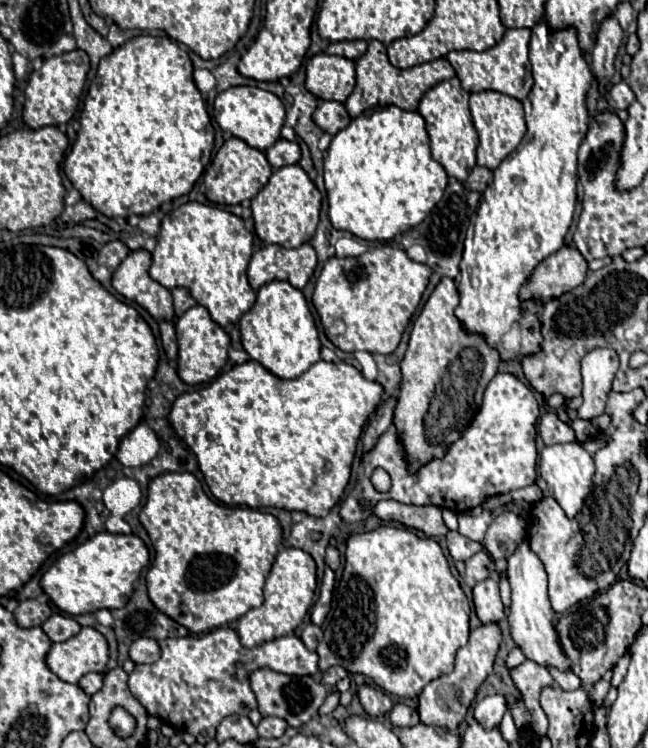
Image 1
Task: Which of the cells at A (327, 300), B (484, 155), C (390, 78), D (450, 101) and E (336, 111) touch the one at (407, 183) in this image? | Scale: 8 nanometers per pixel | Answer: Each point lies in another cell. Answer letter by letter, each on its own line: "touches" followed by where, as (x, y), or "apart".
A: touches (383, 241)
B: apart
C: touches (383, 107)
D: touches (429, 145)
E: touches (342, 128)

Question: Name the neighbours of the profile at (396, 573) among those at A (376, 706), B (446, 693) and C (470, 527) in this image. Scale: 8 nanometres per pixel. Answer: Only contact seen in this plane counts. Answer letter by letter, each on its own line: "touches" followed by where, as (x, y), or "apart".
A: touches (380, 688)
B: touches (453, 665)
C: apart

